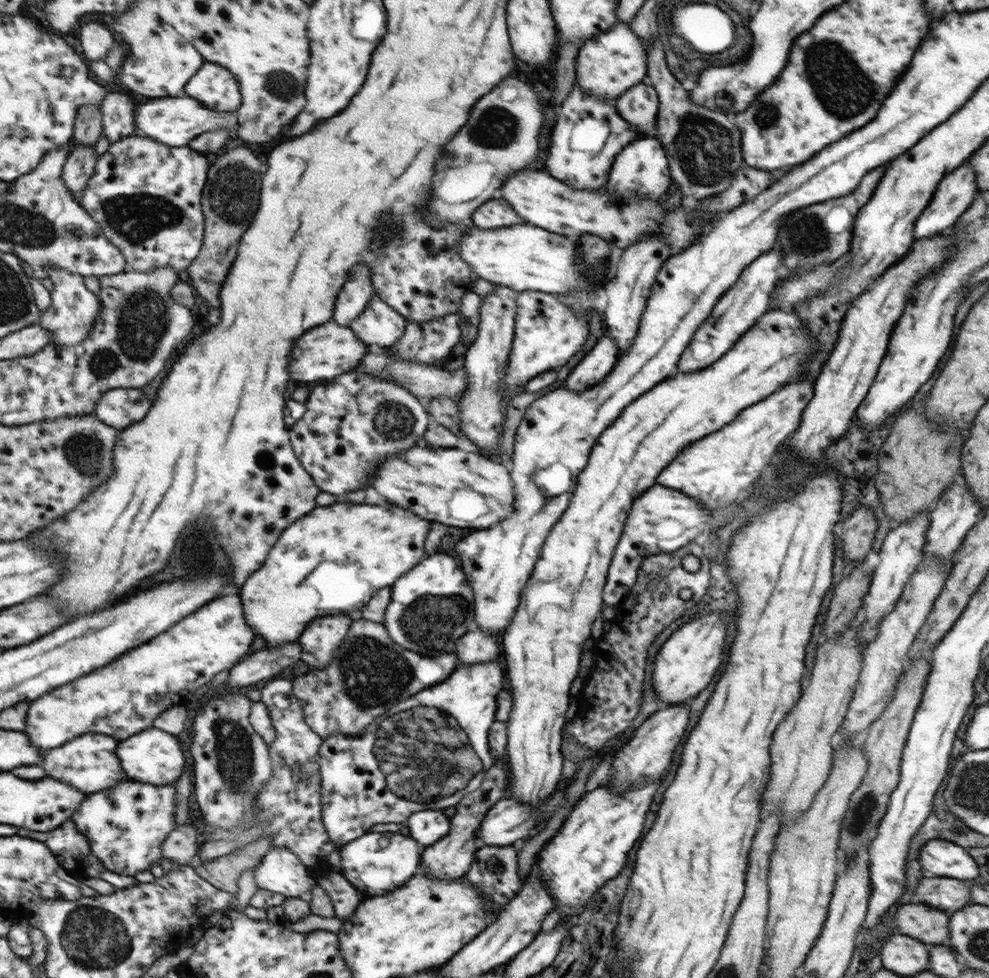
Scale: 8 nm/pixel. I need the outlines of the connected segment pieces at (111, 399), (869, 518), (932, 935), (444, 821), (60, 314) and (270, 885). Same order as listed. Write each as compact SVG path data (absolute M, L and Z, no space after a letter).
M116 388L104 395L96 415L106 424L121 432L128 426L139 424L148 416L152 400L140 388Z
M858 507L852 514L844 520L839 530L843 542L845 560L851 565L862 563L866 554L873 548L875 532L880 523L881 515L876 515L875 510L870 507Z
M924 904L900 906L894 915L900 934L918 938L926 944L951 944L950 913Z
M424 810L416 812L408 821L409 836L414 840L420 840L420 844L428 847L440 838L444 838L450 830L450 820L442 812L436 810Z
M48 266L51 272L51 280L54 282L53 305L47 310L40 320L51 334L54 344L60 346L78 346L81 342L87 340L91 332L97 325L97 320L103 312L103 301L100 293L92 292L86 286L86 278L77 272L64 270L59 266Z
M288 848L270 850L262 865L255 871L255 879L260 889L266 888L278 894L285 894L290 898L302 898L304 894L312 894L317 882L309 874L309 867L302 863L302 859Z

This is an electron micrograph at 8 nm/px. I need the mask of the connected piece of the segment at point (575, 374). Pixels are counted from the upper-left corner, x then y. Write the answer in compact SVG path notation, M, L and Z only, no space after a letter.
M606 332L598 339L594 348L582 358L580 364L570 372L568 380L564 382L564 388L570 392L584 392L600 384L614 369L617 352L614 337L610 332Z

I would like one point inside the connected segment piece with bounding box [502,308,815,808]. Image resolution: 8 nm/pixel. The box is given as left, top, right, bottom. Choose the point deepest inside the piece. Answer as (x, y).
(542, 649)

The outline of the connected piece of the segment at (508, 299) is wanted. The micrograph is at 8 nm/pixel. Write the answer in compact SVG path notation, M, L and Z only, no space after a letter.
M498 285L492 292L483 296L479 310L477 337L462 354L465 361L464 368L468 372L468 387L456 403L460 409L460 432L476 446L482 447L485 452L481 454L490 459L495 455L493 452L500 442L500 432L504 422L504 416L500 412L500 400L504 400L504 395L494 390L500 388L500 380L504 381L506 368L511 363L510 346L512 340L515 340L514 316L518 315L516 310L518 302L514 300L517 300L516 292L504 285Z

